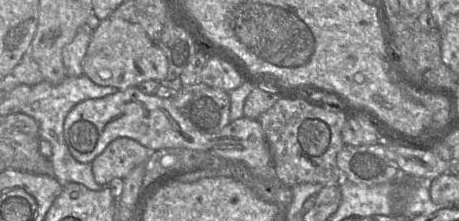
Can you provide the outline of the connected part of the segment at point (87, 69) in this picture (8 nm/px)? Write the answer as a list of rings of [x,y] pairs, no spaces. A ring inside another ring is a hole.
[[[106,18],[95,24],[91,41],[82,60],[83,75],[103,87],[115,87],[118,91],[148,80],[165,80],[168,70],[163,51],[148,37],[145,30],[136,23],[123,19]]]

